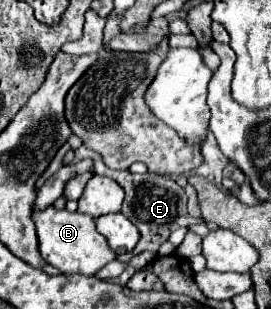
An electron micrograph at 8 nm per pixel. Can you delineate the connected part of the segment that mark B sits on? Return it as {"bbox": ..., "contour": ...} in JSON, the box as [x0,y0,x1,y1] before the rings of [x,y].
{"bbox":[33,206,115,276],"contour":[[[49,206],[43,212],[33,214],[33,222],[37,228],[39,238],[39,252],[47,264],[57,268],[61,274],[83,274],[93,276],[97,274],[105,264],[115,260],[115,252],[107,246],[107,238],[103,238],[91,216],[79,214],[79,212],[67,212],[67,210],[55,210]]]}

